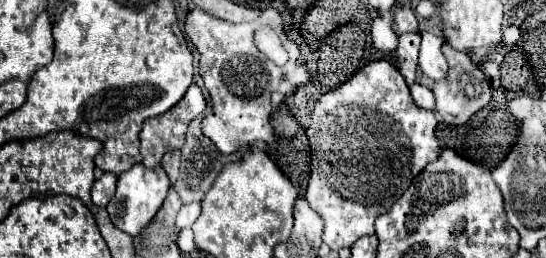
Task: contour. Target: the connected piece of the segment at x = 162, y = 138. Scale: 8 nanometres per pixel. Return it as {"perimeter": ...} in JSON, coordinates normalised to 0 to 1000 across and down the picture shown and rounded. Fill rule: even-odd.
{"perimeter":[[[352,322],[341,353],[341,368],[326,391],[326,407],[319,407],[311,430],[304,430],[300,446],[289,446],[289,453],[278,453],[278,461],[267,461],[264,469],[264,492],[256,508],[256,593],[260,593],[260,632],[271,647],[271,655],[286,655],[297,640],[297,609],[300,593],[308,585],[319,585],[319,578],[330,578],[337,562],[337,531],[341,531],[341,500],[348,484],[348,469],[366,446],[377,415],[377,391],[374,391],[374,368],[366,353],[366,337],[359,322]]]}

